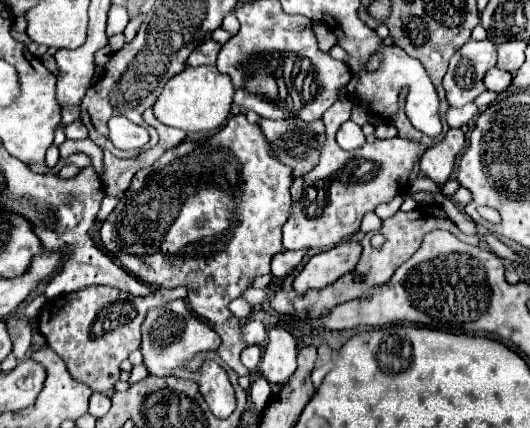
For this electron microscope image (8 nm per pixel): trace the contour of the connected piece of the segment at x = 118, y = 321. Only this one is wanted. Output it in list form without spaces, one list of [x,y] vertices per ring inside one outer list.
[[[94,285],[94,287],[86,287],[86,289],[80,289],[74,293],[66,293],[66,295],[60,295],[56,299],[48,301],[44,305],[40,317],[38,317],[38,329],[46,337],[46,343],[66,361],[66,367],[74,379],[86,383],[92,391],[108,393],[114,389],[114,383],[120,377],[120,363],[124,359],[128,359],[128,355],[140,347],[140,325],[144,323],[146,313],[152,307],[160,307],[160,305],[166,305],[168,301],[184,299],[184,297],[186,297],[184,287],[156,289],[148,297],[134,297],[134,295],[118,291],[114,287]]]

